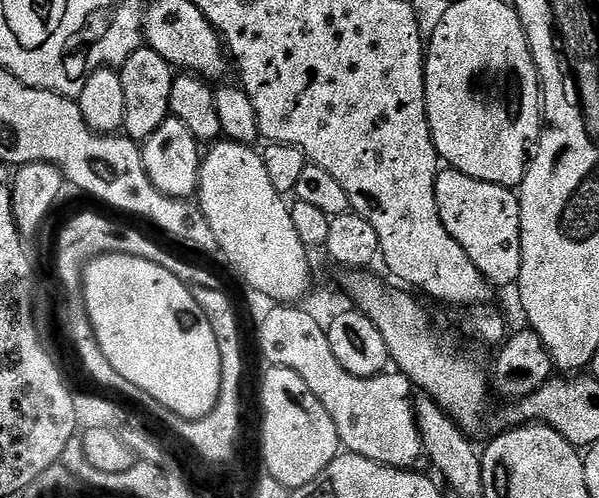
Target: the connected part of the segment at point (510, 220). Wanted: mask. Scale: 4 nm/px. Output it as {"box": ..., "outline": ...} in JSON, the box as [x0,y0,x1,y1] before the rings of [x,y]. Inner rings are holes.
{"box":[435,169,521,288],"outline":[[[454,169],[440,170],[435,182],[437,197],[437,213],[441,217],[441,225],[449,229],[449,237],[469,253],[469,261],[481,269],[481,273],[496,288],[518,284],[521,277],[521,209],[518,194],[510,187],[502,187],[489,181],[477,181],[465,173]]]}

